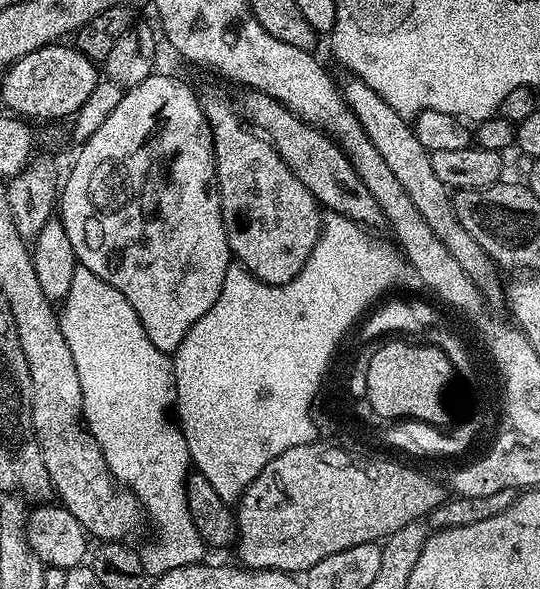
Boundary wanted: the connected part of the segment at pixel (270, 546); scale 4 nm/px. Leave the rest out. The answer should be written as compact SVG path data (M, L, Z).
M317 442L293 445L293 449L273 457L245 488L234 508L238 562L252 571L305 573L329 553L341 553L349 545L382 541L397 529L422 520L443 503L445 492L437 480L403 463L374 459L369 454Z

